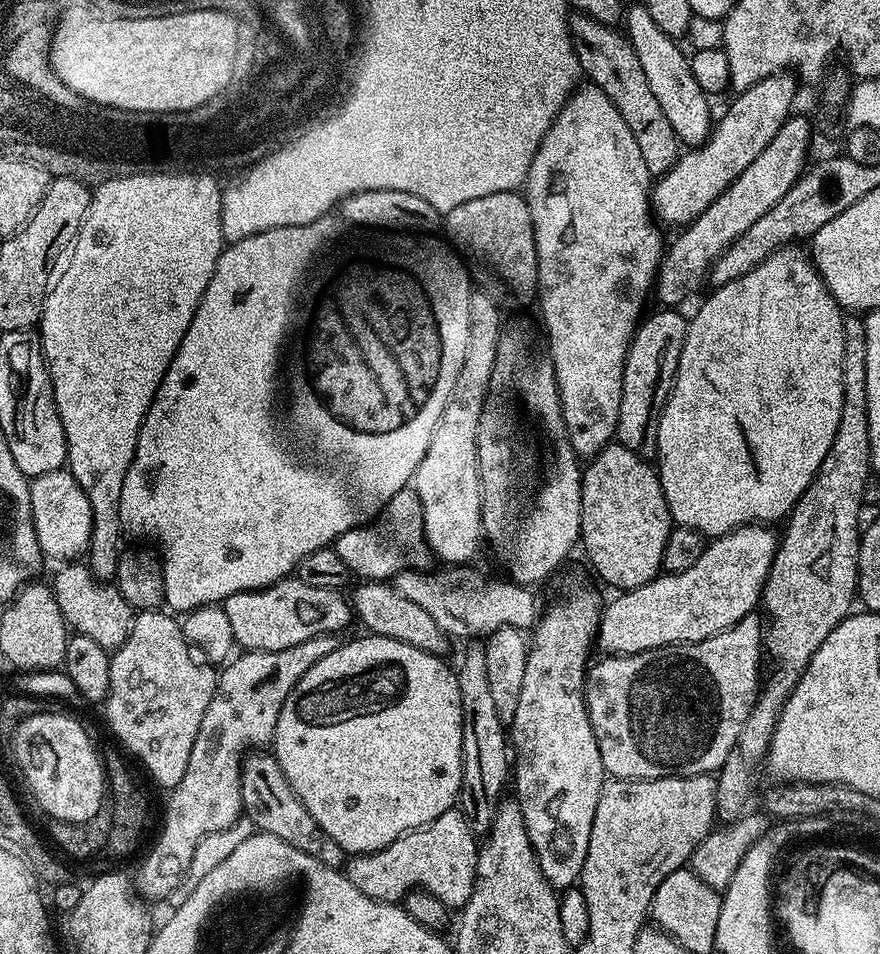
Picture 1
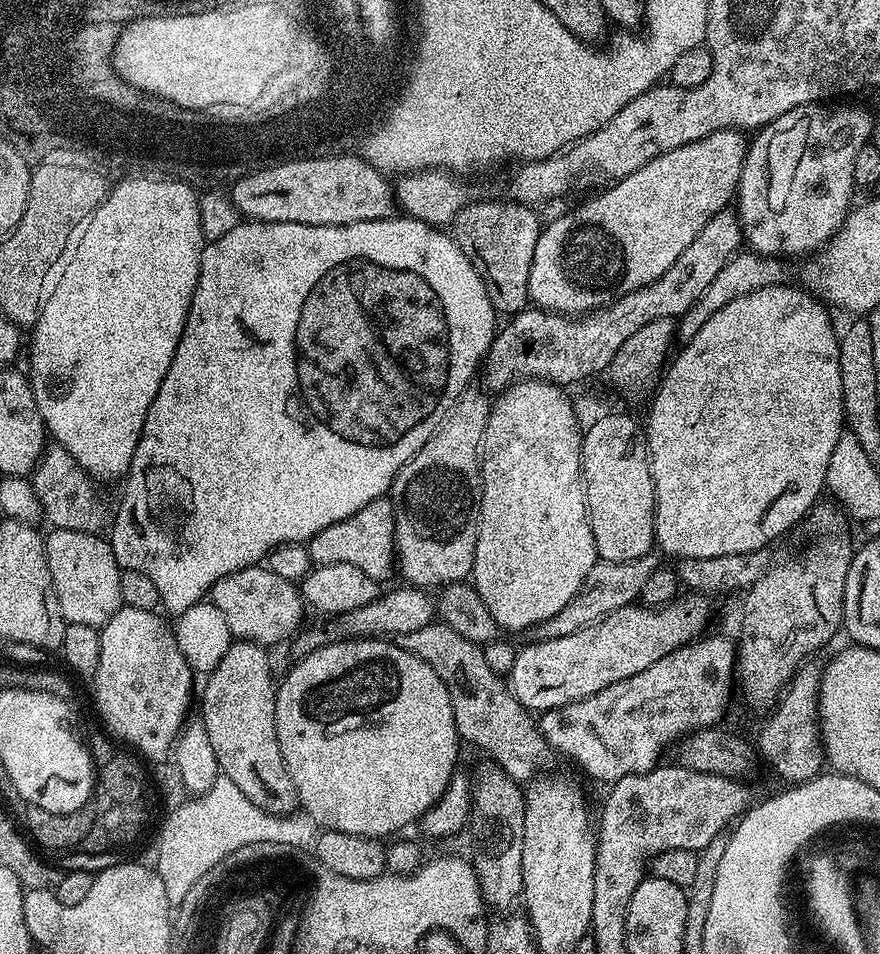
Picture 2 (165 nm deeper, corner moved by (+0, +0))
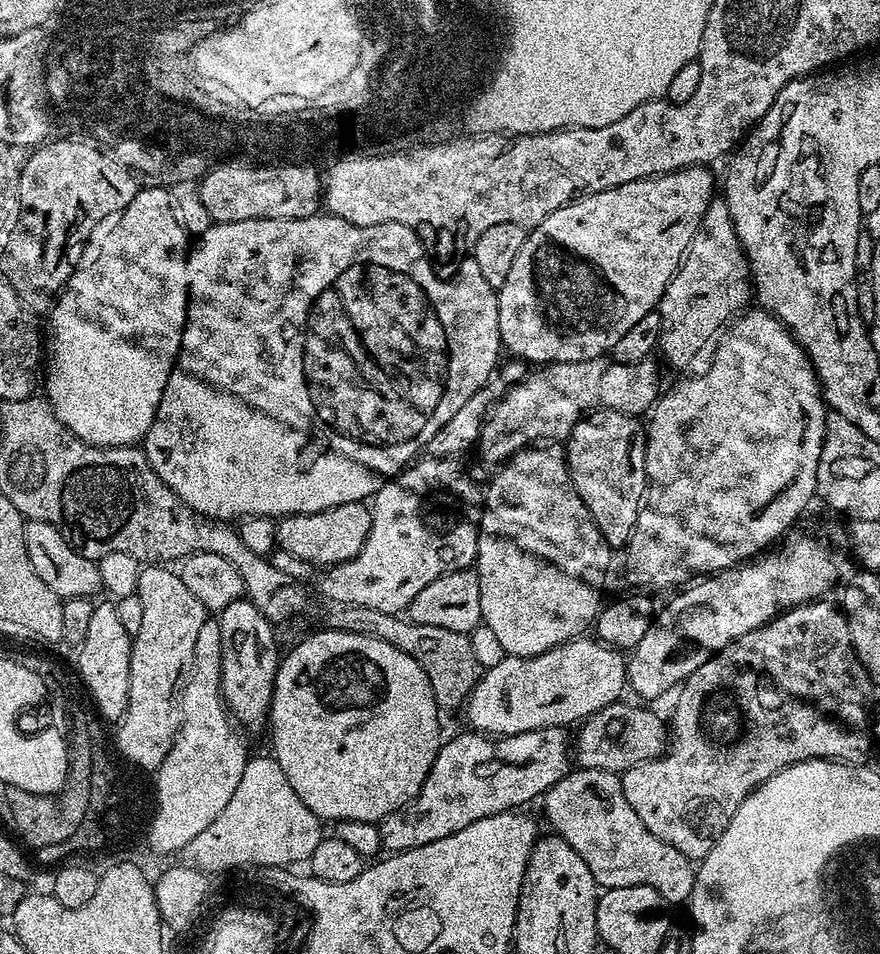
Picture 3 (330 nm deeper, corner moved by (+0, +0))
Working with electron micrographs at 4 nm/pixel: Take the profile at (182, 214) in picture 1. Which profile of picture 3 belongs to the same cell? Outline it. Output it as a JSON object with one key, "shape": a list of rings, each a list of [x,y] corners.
{"shape":[[[141,187],[130,202],[130,206],[123,208],[111,221],[112,229],[101,238],[96,253],[76,265],[74,274],[70,274],[68,283],[64,285],[46,316],[48,319],[48,324],[46,320],[46,375],[42,380],[42,388],[45,388],[43,391],[46,393],[47,402],[54,410],[58,422],[62,422],[62,426],[69,428],[78,438],[82,438],[82,442],[93,444],[95,448],[126,448],[139,445],[143,441],[154,422],[158,402],[162,402],[166,382],[170,378],[172,368],[176,365],[188,313],[190,237],[180,224],[180,219],[176,217],[171,191],[167,187],[145,187]]]}

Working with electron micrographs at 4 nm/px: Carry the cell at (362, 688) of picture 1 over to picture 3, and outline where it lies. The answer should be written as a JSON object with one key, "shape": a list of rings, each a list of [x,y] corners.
{"shape":[[[323,630],[305,638],[301,644],[293,646],[289,652],[283,653],[280,669],[276,672],[276,681],[272,691],[272,711],[270,713],[270,733],[272,732],[271,755],[282,766],[282,774],[290,778],[290,786],[294,786],[294,794],[306,802],[306,806],[321,821],[339,822],[357,820],[358,822],[377,822],[386,819],[392,812],[400,812],[422,790],[422,782],[426,782],[426,774],[430,774],[430,766],[434,766],[434,758],[442,743],[440,736],[441,709],[436,706],[434,690],[430,690],[430,678],[426,678],[426,670],[410,658],[410,654],[402,654],[390,642],[382,642],[378,638],[370,638],[353,632],[337,632]]]}

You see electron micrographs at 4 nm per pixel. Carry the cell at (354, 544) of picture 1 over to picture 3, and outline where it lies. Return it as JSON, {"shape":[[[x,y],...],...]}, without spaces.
{"shape":[[[355,500],[321,512],[279,517],[276,524],[276,542],[279,551],[294,554],[294,558],[302,558],[302,562],[310,566],[331,566],[355,558],[370,534],[371,525],[371,507]]]}

